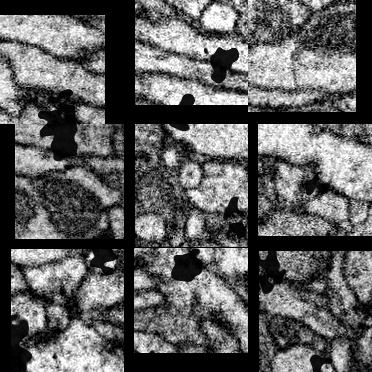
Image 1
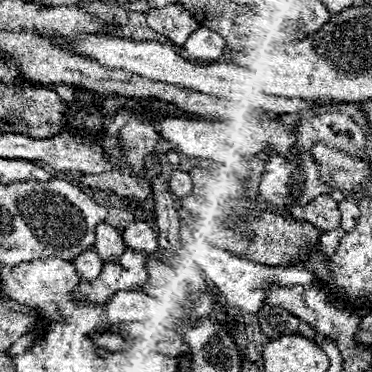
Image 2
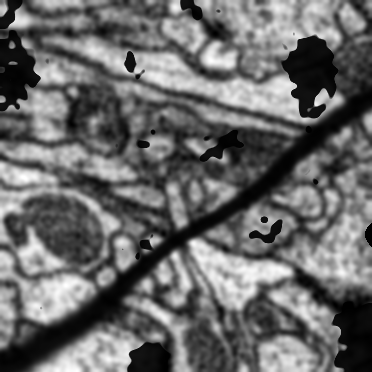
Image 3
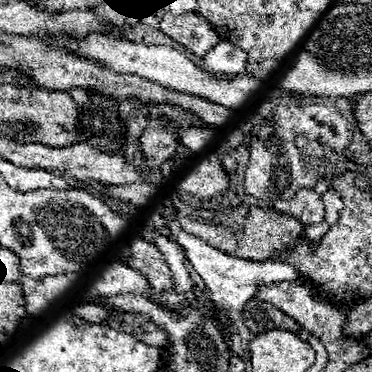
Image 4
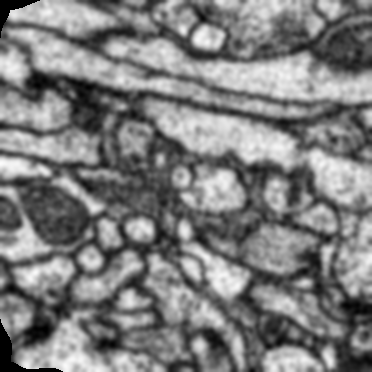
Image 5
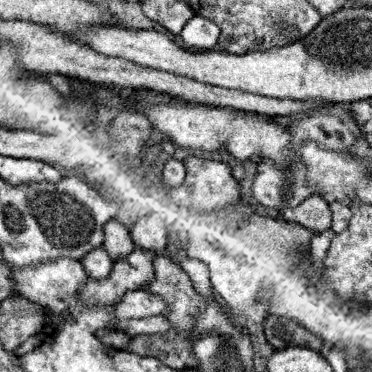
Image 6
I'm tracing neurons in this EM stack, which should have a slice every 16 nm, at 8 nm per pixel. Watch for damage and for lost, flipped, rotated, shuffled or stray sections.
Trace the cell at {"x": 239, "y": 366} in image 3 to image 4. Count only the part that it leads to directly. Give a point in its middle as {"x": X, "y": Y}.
{"x": 237, "y": 368}

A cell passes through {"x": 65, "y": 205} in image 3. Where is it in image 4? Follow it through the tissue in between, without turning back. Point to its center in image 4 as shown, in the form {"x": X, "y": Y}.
{"x": 75, "y": 231}

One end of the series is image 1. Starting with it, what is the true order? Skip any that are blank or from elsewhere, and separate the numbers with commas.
1, 5, 6, 2, 4, 3

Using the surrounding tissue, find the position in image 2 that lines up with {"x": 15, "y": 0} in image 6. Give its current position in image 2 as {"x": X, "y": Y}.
{"x": 20, "y": 11}

